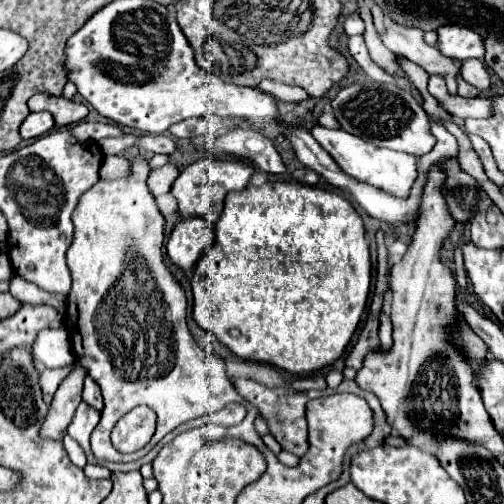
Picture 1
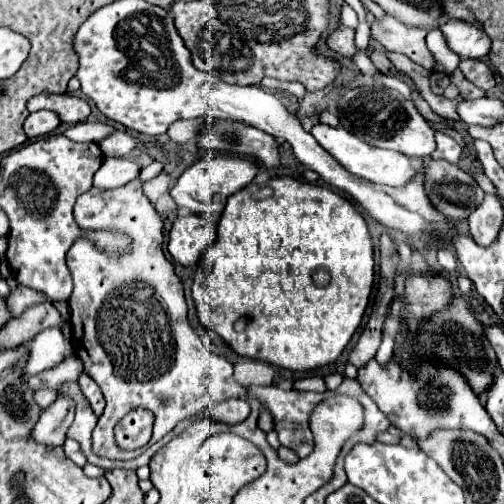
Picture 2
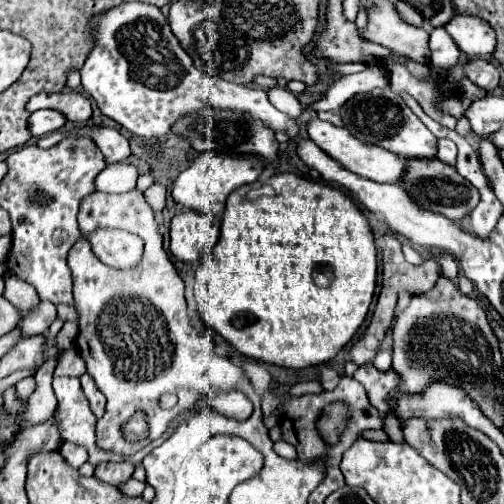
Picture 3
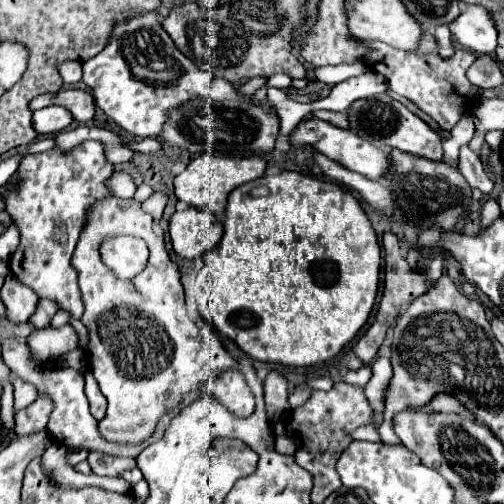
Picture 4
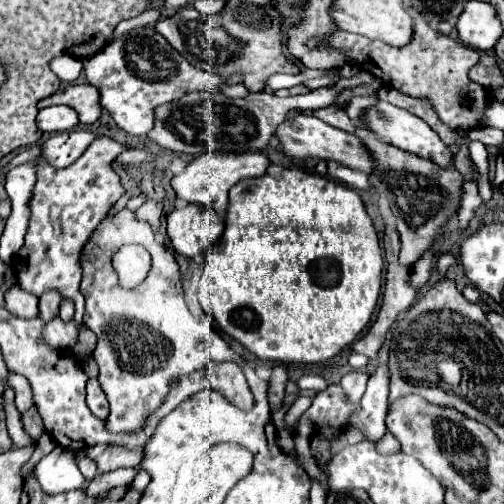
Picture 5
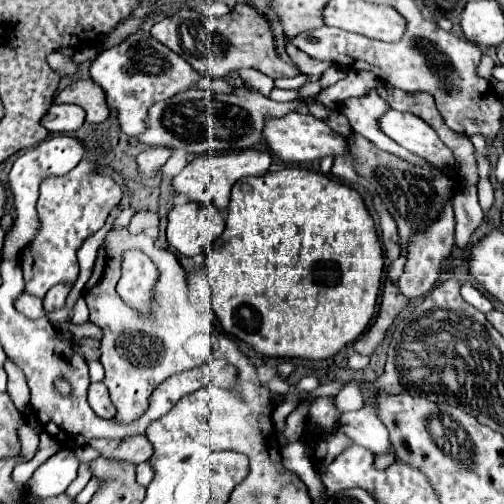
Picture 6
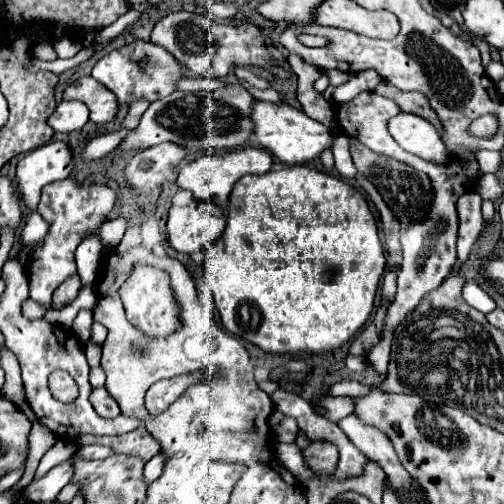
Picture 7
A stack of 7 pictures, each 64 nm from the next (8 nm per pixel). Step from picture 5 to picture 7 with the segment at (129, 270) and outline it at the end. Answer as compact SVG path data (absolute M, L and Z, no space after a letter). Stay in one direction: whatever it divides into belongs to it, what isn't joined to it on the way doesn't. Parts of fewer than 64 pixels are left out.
M138 264L132 276L120 288L120 296L126 308L126 318L130 320L132 326L140 328L144 336L160 338L160 336L170 336L170 332L180 330L180 304L176 302L174 292L170 288L170 280L162 270L150 268L146 264Z

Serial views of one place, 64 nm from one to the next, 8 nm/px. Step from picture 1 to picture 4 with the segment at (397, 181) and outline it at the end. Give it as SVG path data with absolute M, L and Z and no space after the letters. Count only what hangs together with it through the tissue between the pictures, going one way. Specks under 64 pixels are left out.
M306 118L306 120L302 120L290 132L290 144L294 148L310 148L310 150L316 150L316 152L328 156L330 160L336 160L338 164L346 166L348 170L354 170L354 172L364 174L370 180L382 178L382 174L390 168L390 158L388 158L388 154L384 150L380 150L378 146L374 146L368 140L362 140L360 136L352 134L350 130L336 128L336 126L332 126L332 124L324 122L324 120L318 120L318 118Z

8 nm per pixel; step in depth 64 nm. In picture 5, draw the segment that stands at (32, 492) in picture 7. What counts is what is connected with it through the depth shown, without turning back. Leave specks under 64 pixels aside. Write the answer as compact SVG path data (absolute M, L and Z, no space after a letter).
M56 446L54 452L50 452L36 466L34 474L44 494L62 494L68 490L78 490L88 486L88 482L82 478L76 466L74 452L60 446Z

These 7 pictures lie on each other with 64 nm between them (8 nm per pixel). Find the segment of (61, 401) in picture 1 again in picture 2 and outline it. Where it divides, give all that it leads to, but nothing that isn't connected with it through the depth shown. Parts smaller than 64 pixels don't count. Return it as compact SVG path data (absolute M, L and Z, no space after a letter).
M58 398L32 428L32 438L38 444L62 446L66 440L66 430L74 420L74 402L68 398Z

